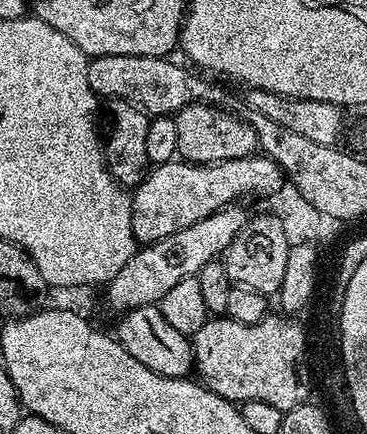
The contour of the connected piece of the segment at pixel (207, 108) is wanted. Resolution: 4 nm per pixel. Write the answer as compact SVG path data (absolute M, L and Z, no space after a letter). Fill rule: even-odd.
M198 101L193 103L189 107L185 107L180 113L174 114L175 122L177 123L177 147L179 148L178 156L185 161L191 161L194 165L212 165L213 163L221 163L222 161L228 161L229 159L245 159L246 157L256 156L259 149L259 140L255 134L255 128L251 126L242 116L238 117L238 112L229 109L220 109L218 105L206 105Z

